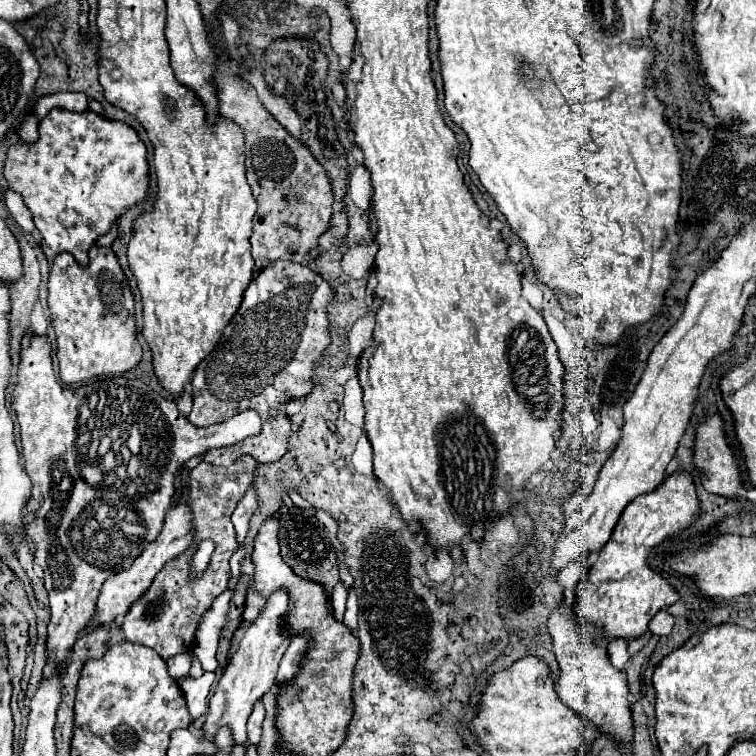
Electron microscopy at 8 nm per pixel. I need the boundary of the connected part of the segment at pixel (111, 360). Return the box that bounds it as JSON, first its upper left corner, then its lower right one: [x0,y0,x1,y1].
[48,247,142,385]

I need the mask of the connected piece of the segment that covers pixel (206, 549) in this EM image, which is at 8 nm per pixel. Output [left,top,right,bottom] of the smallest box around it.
[190,539,214,581]

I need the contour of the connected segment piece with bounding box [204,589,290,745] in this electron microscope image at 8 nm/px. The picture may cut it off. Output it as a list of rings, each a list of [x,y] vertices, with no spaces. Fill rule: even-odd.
[[[278,589],[266,599],[266,605],[260,611],[260,615],[256,617],[256,621],[246,627],[246,631],[238,643],[238,651],[230,659],[224,675],[220,677],[220,681],[216,685],[212,699],[208,703],[210,711],[208,711],[206,723],[204,723],[204,731],[210,737],[214,737],[214,733],[222,725],[228,725],[228,727],[232,727],[232,733],[234,733],[234,739],[238,741],[238,745],[248,743],[246,721],[252,713],[254,703],[266,691],[270,691],[274,687],[278,663],[280,663],[286,647],[290,645],[290,633],[286,633],[286,621],[284,621],[286,611],[288,611],[288,591]]]

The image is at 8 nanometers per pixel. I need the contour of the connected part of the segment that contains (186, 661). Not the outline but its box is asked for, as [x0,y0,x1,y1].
[166,655,192,679]

